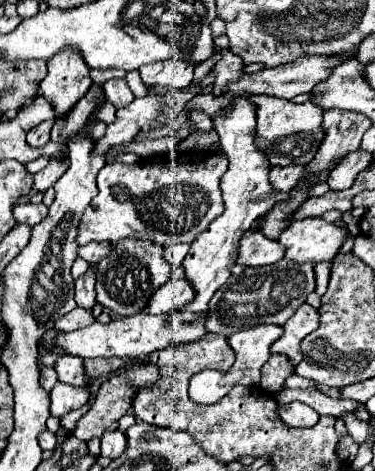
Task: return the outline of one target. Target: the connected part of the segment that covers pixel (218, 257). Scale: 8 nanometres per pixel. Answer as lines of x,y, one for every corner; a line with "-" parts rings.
249,95
233,97
231,103
211,119
213,129
219,133
221,149
229,157
229,167
221,179
225,211
207,227
207,231
203,231
195,239
195,243
191,243
191,249
183,259
185,277
193,285
195,297
185,307
179,307
169,313
167,325
173,329
183,323
193,323
205,315
211,295
231,277
229,267
235,265
239,253
239,239
243,237
243,233
249,231
251,223
259,215
265,215
269,209
273,209
273,205
291,199
289,193
275,191
269,183
269,161
263,151
255,145
255,103
249,99

